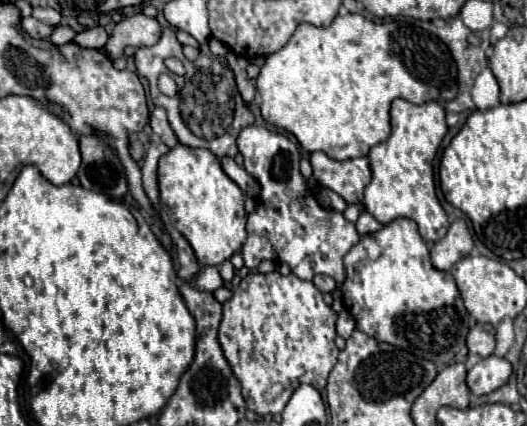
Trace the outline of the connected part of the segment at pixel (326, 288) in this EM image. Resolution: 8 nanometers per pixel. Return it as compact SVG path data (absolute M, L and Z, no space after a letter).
M315 275L313 285L315 285L321 293L331 293L331 291L337 287L337 283L335 283L329 275Z

